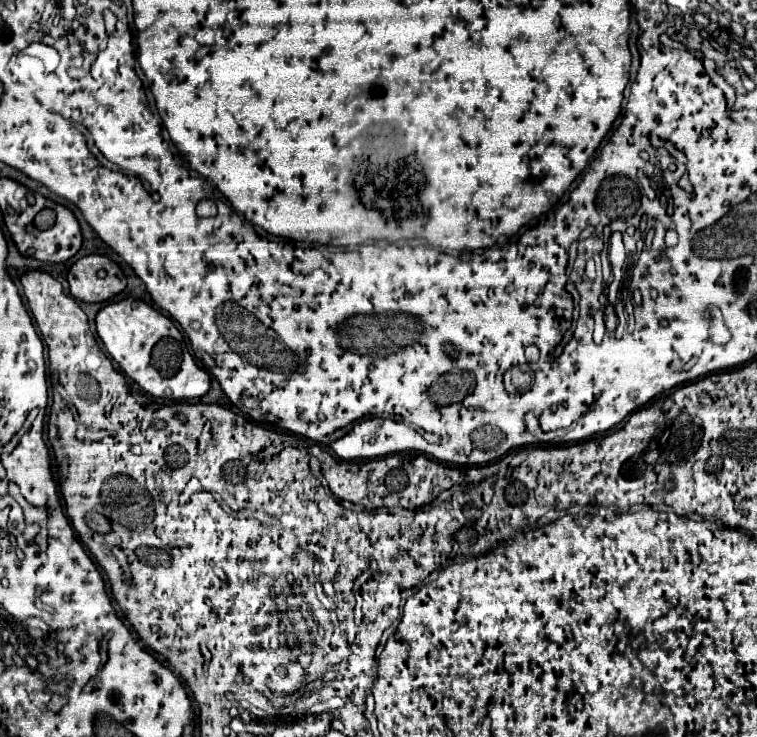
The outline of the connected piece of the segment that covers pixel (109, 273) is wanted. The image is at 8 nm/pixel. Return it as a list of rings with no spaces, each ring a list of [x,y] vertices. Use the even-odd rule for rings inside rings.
[[[86,255],[70,267],[68,283],[72,297],[96,303],[118,295],[126,287],[126,277],[110,257]],[[100,269],[106,269],[106,277],[98,277]]]

